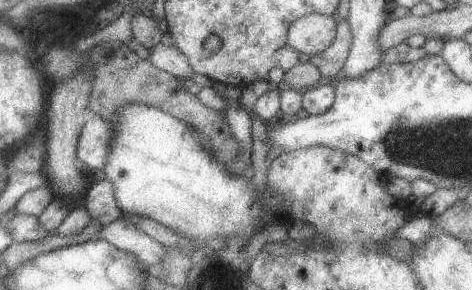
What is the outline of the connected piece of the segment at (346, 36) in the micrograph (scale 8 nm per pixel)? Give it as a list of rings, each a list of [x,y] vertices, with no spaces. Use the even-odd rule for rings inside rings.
[[[339,18],[338,36],[330,48],[311,57],[311,62],[319,67],[319,73],[323,77],[333,77],[340,74],[343,63],[351,48],[350,25],[346,19]]]

